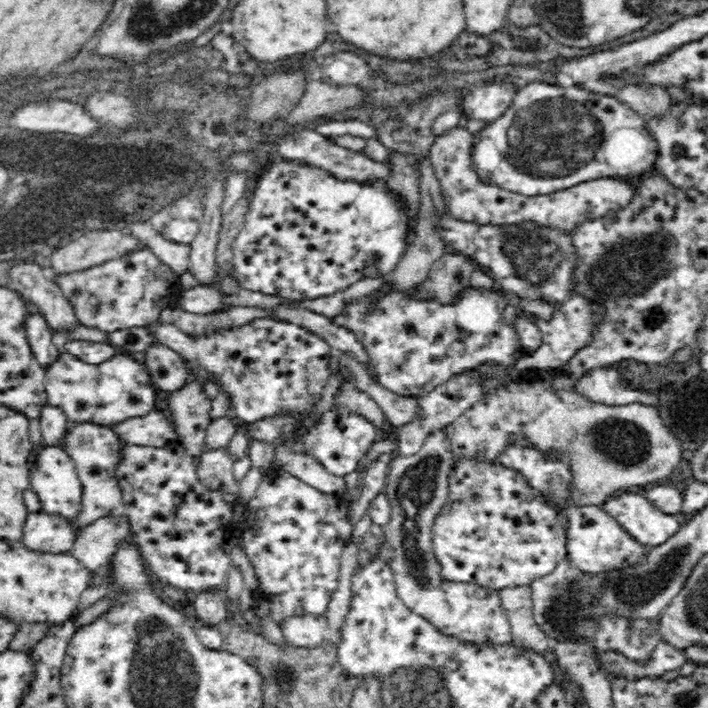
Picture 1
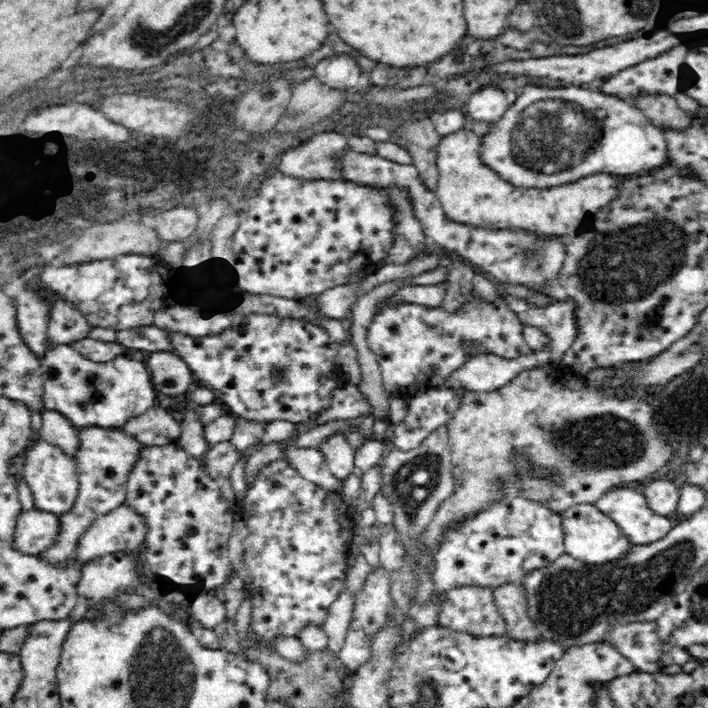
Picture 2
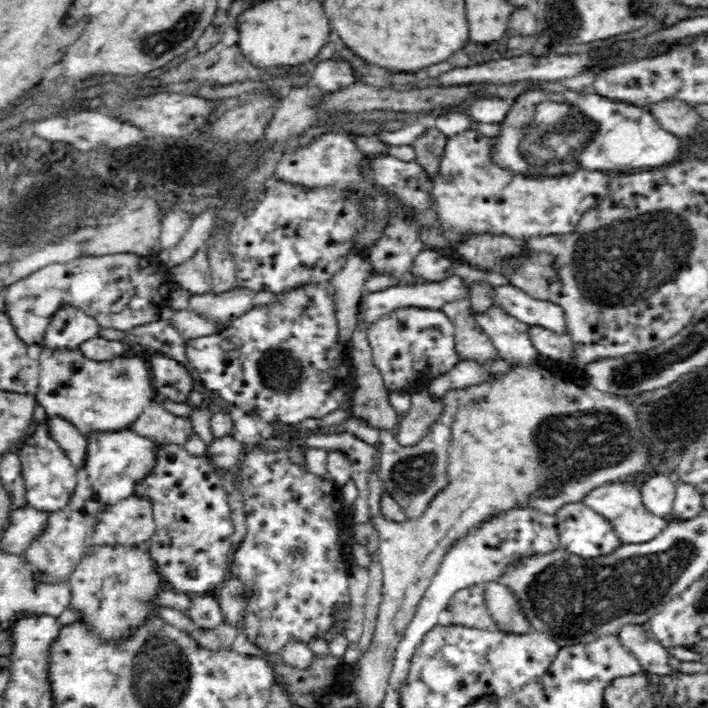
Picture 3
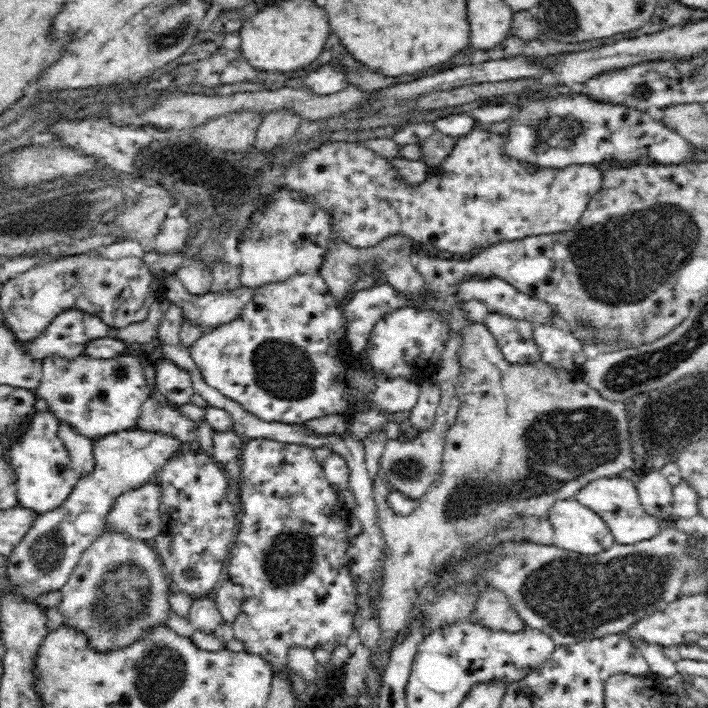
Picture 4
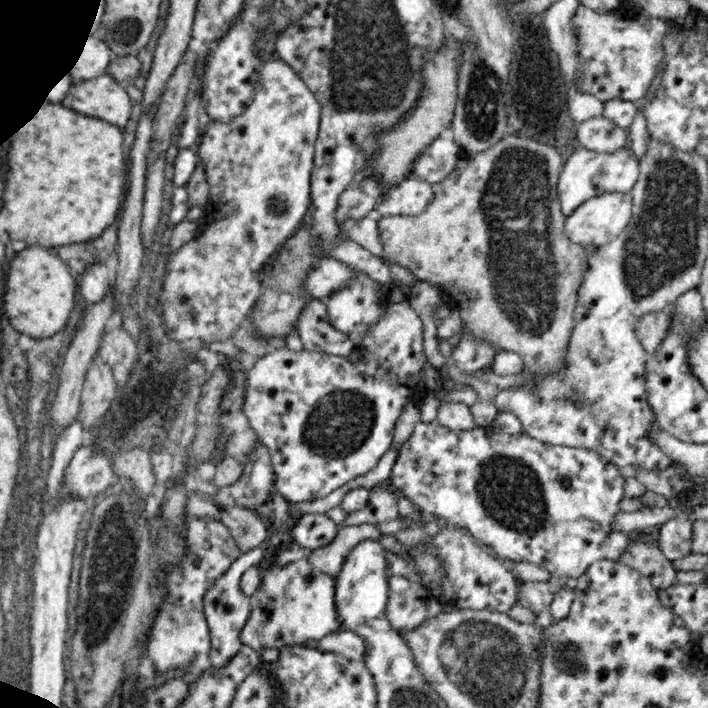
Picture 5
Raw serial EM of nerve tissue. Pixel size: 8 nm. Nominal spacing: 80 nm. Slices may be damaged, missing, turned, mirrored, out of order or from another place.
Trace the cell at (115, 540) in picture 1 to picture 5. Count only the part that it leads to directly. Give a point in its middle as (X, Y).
(408, 601)

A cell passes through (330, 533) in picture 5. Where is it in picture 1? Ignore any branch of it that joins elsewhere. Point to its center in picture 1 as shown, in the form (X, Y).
(168, 370)

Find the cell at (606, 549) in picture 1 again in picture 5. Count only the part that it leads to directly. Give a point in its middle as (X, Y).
(598, 221)

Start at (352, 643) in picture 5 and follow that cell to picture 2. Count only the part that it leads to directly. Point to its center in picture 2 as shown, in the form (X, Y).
(56, 428)

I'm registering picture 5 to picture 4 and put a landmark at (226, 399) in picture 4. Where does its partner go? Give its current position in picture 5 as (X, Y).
(345, 489)

